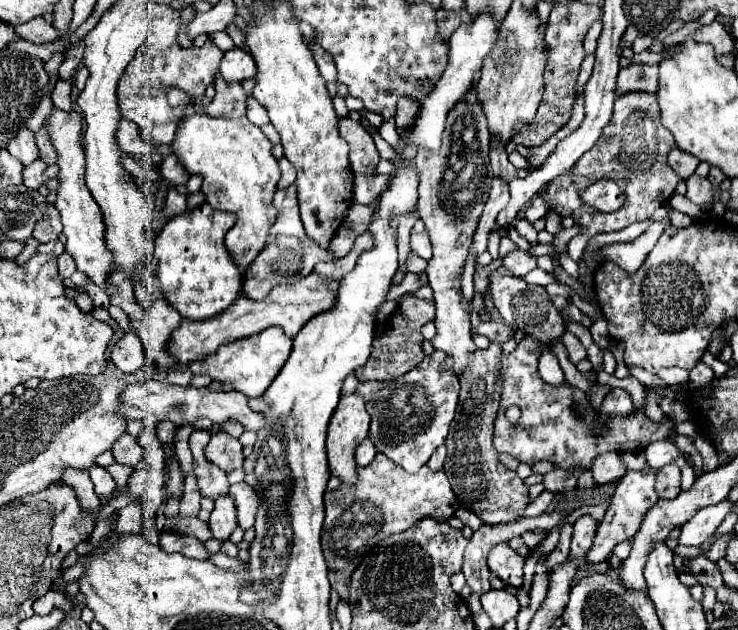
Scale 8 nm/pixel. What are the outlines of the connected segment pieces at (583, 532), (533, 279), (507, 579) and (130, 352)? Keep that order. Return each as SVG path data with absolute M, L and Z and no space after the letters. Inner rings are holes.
M582 515L574 523L574 535L570 545L570 557L580 557L590 549L590 543L596 533L596 519L592 515Z
M532 269L530 273L526 273L524 277L522 277L526 283L534 283L534 285L548 285L548 283L552 283L554 281L554 275L550 275L550 273L546 273L546 271L542 271L542 269Z
M498 543L488 555L488 567L494 575L498 575L506 585L520 589L522 587L522 567L524 559L510 549L506 543Z
M130 331L116 343L116 347L112 349L112 361L124 373L140 371L146 363L146 355L142 351L142 341L138 339L138 335Z

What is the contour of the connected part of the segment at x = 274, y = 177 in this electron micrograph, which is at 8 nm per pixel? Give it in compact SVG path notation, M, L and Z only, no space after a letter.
M166 87L166 97L172 107L184 105L184 115L178 119L176 139L172 143L174 155L188 173L204 179L202 193L214 209L230 211L238 217L234 227L226 233L226 247L244 271L264 249L268 229L276 217L272 195L280 179L280 169L278 161L272 157L272 143L264 137L260 127L252 125L247 117L210 117L202 111L200 103L194 103L190 95L176 87Z

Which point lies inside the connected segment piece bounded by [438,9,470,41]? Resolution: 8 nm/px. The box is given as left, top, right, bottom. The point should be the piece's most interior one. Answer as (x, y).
(447, 22)

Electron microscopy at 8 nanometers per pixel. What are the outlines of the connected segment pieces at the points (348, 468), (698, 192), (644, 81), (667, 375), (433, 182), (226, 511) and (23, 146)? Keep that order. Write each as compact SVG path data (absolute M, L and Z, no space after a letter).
M342 393L340 403L330 419L328 425L328 439L326 439L326 451L328 451L328 463L330 471L338 475L344 483L354 483L356 481L356 461L354 461L354 449L362 443L362 439L368 437L370 429L370 413L366 411L366 403L362 395L354 393Z
M690 175L690 179L686 179L688 185L688 193L686 197L696 203L696 205L704 205L712 201L712 191L710 191L710 181L706 177L700 175Z
M628 65L618 73L616 95L628 91L656 93L658 87L658 65Z
M679 367L662 369L657 375L668 386L679 385L688 382L688 371Z
M470 89L470 93L450 111L440 151L436 153L420 151L416 155L416 165L420 169L418 213L430 233L432 251L434 251L426 267L430 287L434 291L434 303L436 303L434 323L438 333L432 339L432 345L434 349L440 349L454 357L454 371L458 375L472 361L472 351L476 349L476 345L470 335L470 317L460 305L460 299L462 299L460 283L456 281L454 275L466 261L472 235L476 231L480 213L484 209L490 183L494 179L490 169L490 159L488 159L486 117L482 115L474 89Z
M224 495L216 499L216 507L210 515L210 533L214 539L218 541L226 541L230 537L230 533L236 529L236 509L234 509L234 501Z
M20 129L16 133L16 137L8 143L8 151L16 159L20 159L24 165L30 165L30 163L34 163L34 161L40 159L40 151L36 147L34 133L30 129Z

